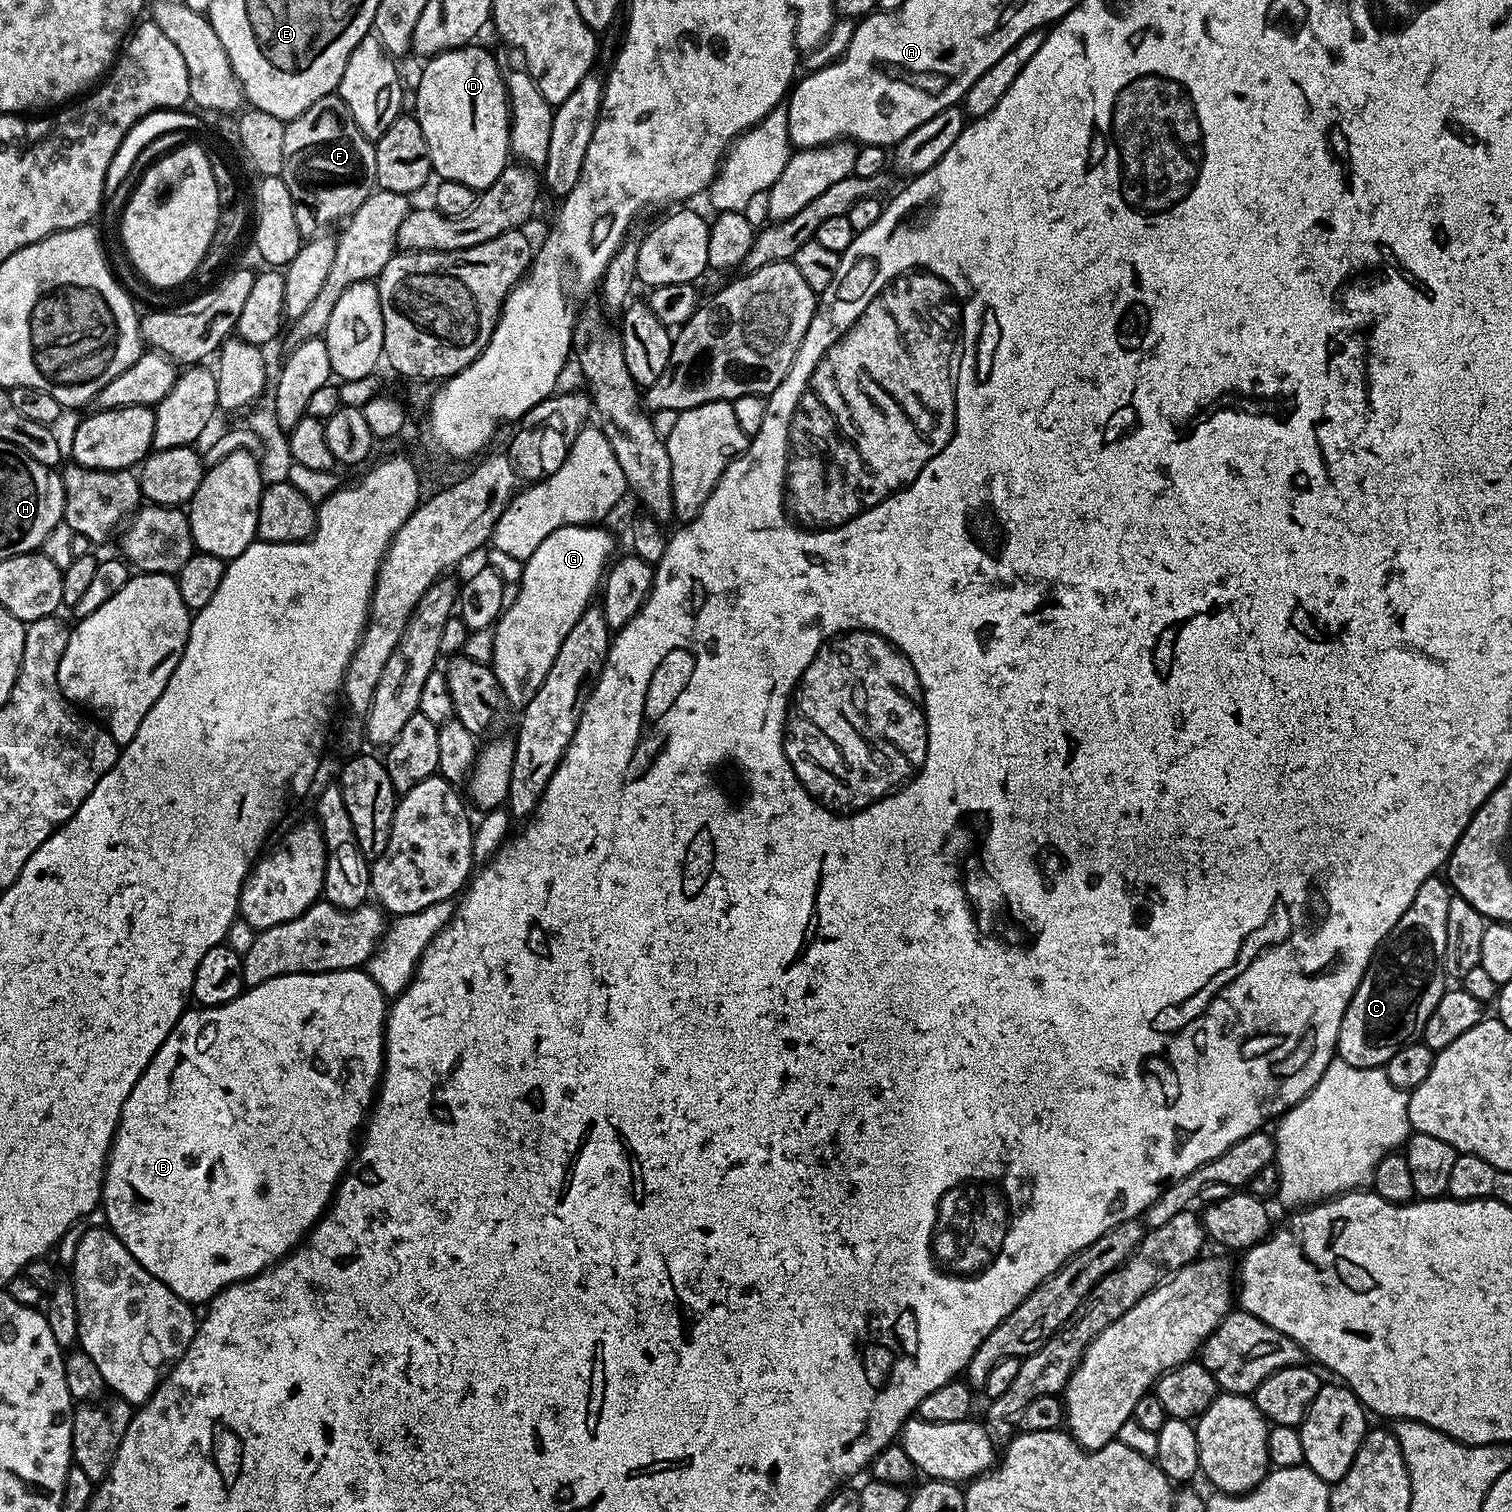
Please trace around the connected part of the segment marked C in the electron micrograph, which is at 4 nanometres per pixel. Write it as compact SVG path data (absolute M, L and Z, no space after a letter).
M1439 875L1422 882L1418 894L1414 894L1414 902L1410 902L1410 910L1406 910L1406 914L1398 918L1398 926L1390 930L1390 934L1372 957L1368 969L1364 971L1362 982L1358 982L1358 990L1354 990L1354 998L1350 998L1346 1006L1336 1043L1336 1056L1339 1059L1350 1062L1350 1066L1355 1068L1383 1068L1390 1058L1394 1058L1394 1054L1398 1054L1403 1044L1415 1041L1423 1033L1426 1018L1434 1014L1434 1006L1438 1006L1446 991L1446 913L1450 910L1452 895L1447 879Z

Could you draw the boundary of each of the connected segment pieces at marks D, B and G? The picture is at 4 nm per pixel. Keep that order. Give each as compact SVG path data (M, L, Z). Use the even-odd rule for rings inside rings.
M465 46L463 48L451 48L448 52L440 52L427 61L428 64L420 72L420 81L416 84L416 109L414 115L418 126L422 126L422 134L426 137L426 150L430 150L430 162L432 163L432 171L440 180L449 180L450 182L462 182L462 186L470 186L477 190L489 188L494 182L494 178L498 178L498 174L502 174L502 170L509 167L510 149L508 147L508 92L504 88L504 77L502 75L501 65L496 65L496 60L484 48L476 48L477 46Z
M347 968L337 972L303 972L302 974L286 974L278 978L270 978L270 982L245 987L244 991L230 1002L219 1004L213 1008L192 1006L180 1015L174 1030L170 1030L166 1042L162 1042L162 1046L158 1046L150 1066L146 1066L142 1078L138 1078L138 1082L134 1082L134 1090L130 1090L130 1098L126 1098L126 1102L122 1106L120 1121L112 1139L112 1149L108 1151L108 1165L104 1168L104 1185L100 1191L100 1203L104 1209L107 1227L120 1239L122 1246L126 1246L126 1250L130 1250L130 1254L134 1254L134 1258L143 1268L150 1274L154 1274L154 1278L158 1278L158 1282L165 1284L174 1294L178 1294L178 1298L188 1301L192 1306L200 1303L203 1305L205 1302L213 1300L223 1288L228 1288L231 1284L249 1280L251 1276L265 1272L267 1268L271 1268L279 1260L284 1259L293 1248L297 1247L311 1232L312 1227L320 1221L320 1217L327 1212L328 1205L332 1203L332 1197L336 1194L340 1177L348 1170L354 1149L358 1144L358 1137L366 1123L370 1105L380 1086L380 1077L384 1070L384 1023L388 1021L389 1007L390 1004L384 991L378 986L378 982L374 982L374 978L368 976L367 971L360 968Z
M579 524L554 530L554 534L543 540L542 546L538 546L538 550L534 550L534 554L530 554L530 558L523 561L524 573L520 576L520 589L501 612L492 632L494 646L490 667L502 686L505 701L511 707L513 704L516 710L523 710L530 698L538 694L538 686L546 682L546 674L550 674L550 666L554 666L554 658L558 658L558 650L562 647L566 634L570 634L574 622L578 622L578 618L582 618L584 611L593 603L592 595L595 592L597 595L601 587L610 564L608 555L611 552L612 536L604 526Z

